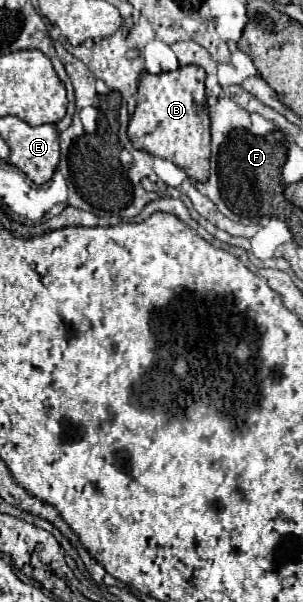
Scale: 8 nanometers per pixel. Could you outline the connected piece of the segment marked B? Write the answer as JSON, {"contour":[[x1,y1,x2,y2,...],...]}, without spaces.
{"contour":[[185,65,177,71,145,75,141,79,137,107,127,127,127,135,133,147,169,159,191,179,205,183,209,179,209,127,211,119,205,97,205,71,199,65]]}

